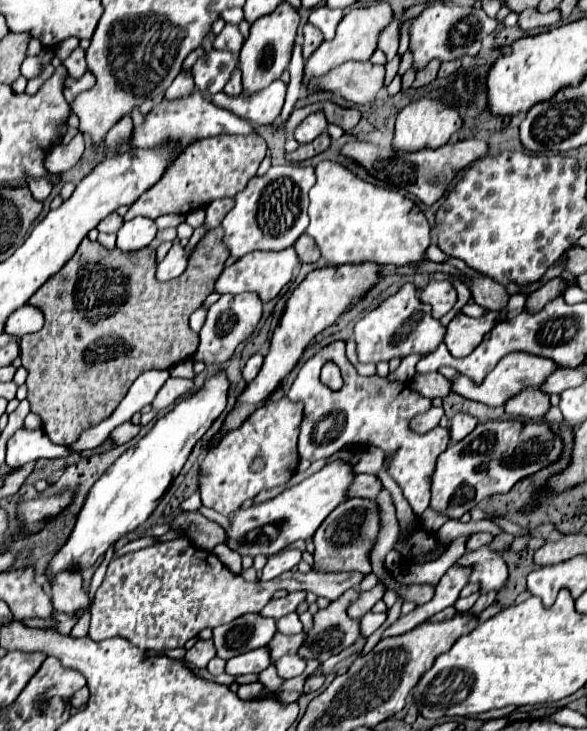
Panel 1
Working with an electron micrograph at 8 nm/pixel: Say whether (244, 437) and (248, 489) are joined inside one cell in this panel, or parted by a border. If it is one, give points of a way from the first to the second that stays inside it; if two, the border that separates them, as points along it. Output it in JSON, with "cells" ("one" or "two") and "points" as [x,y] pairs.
{"cells":"one","points":[[246,475],[255,479]]}

